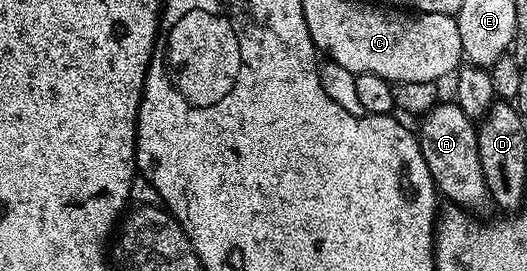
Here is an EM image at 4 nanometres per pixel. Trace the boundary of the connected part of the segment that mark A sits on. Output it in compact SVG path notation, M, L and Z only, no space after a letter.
M444 100L424 114L421 122L420 128L418 127L419 148L422 150L422 156L439 195L449 203L457 204L466 210L476 210L472 208L476 208L484 202L486 204L489 199L488 187L485 175L482 174L481 159L478 158L477 127L472 119L462 112L455 101L445 102Z

